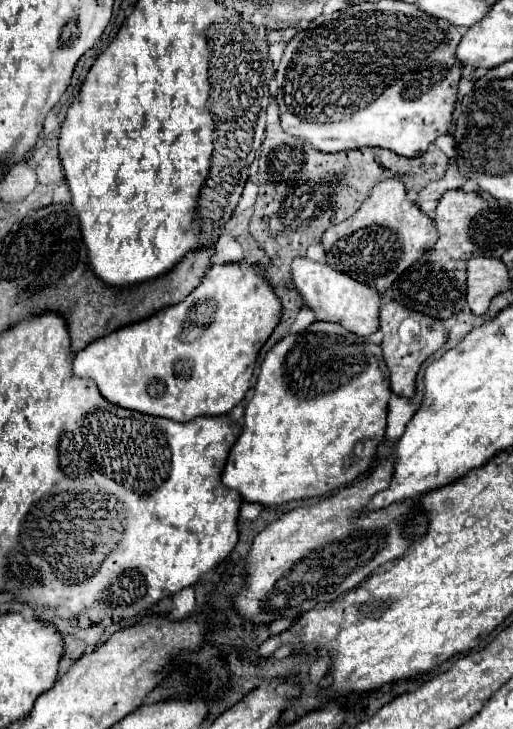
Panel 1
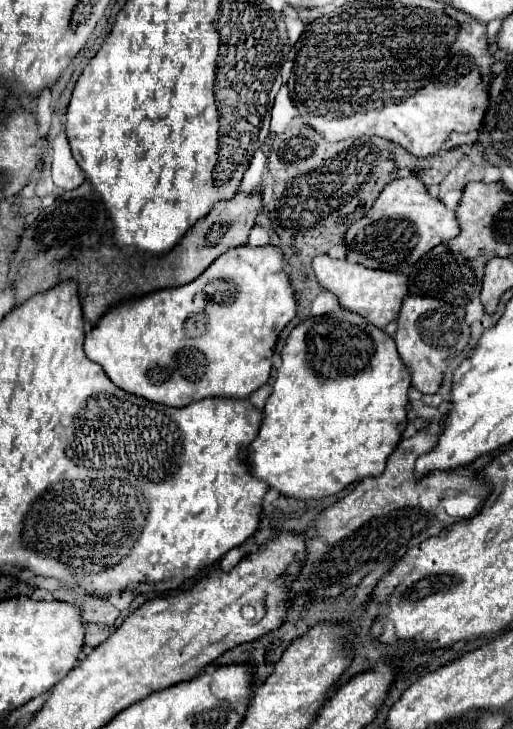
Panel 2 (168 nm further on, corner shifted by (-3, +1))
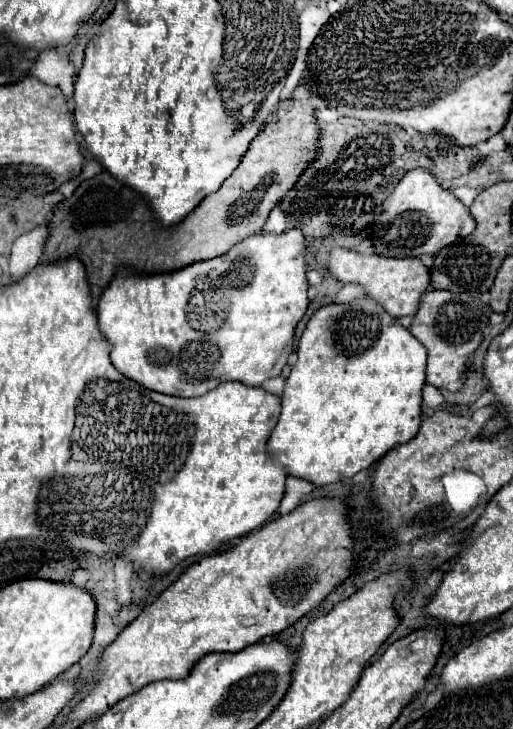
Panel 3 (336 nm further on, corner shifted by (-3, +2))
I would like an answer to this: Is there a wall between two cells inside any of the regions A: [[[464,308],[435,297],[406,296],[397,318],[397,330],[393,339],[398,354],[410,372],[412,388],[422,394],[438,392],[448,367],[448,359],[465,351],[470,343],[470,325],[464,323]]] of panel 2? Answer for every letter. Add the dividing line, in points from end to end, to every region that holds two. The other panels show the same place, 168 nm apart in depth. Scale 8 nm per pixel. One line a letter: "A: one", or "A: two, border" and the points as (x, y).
A: one

